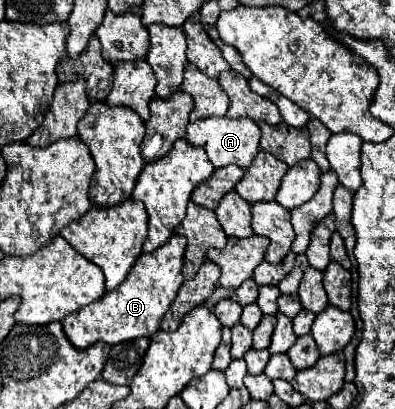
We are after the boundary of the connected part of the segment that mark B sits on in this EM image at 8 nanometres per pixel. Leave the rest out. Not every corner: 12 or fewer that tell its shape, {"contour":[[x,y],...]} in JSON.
{"contour":[[185,240],[61,322],[83,350],[153,336],[183,284]]}

